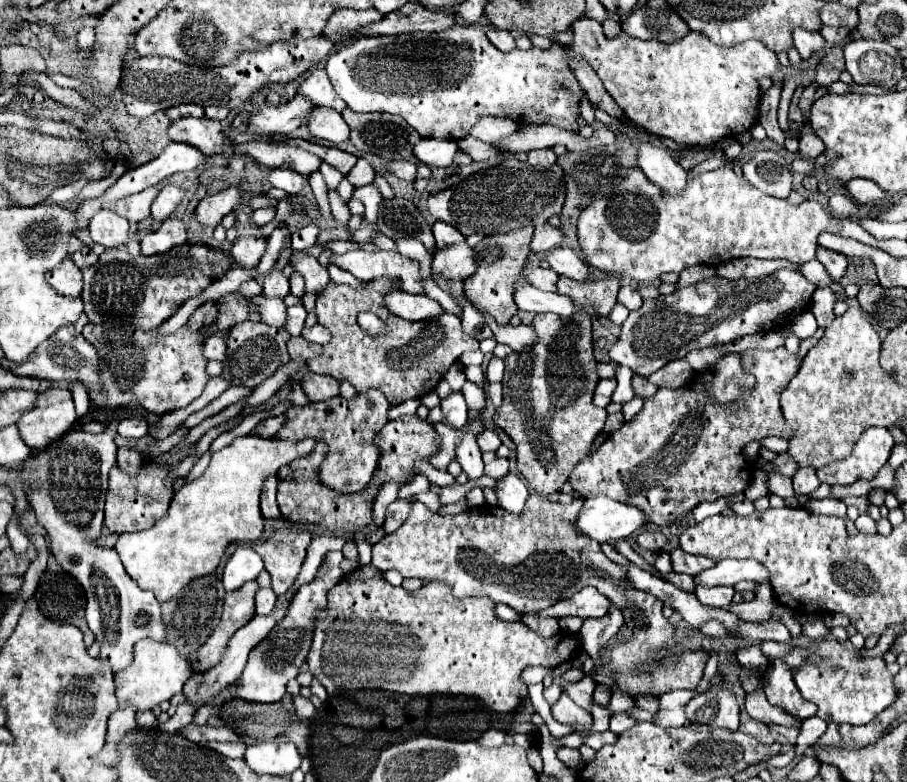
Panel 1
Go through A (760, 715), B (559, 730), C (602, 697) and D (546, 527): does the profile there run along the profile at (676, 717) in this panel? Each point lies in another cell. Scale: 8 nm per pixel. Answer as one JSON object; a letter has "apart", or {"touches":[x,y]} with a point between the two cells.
{"A":"apart","B":"apart","C":"apart","D":{"touches":[667,692]}}

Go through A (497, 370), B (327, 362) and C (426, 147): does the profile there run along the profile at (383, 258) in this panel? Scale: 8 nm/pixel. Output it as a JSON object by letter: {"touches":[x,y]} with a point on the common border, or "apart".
{"A":"apart","B":{"touches":[389,278]},"C":"apart"}

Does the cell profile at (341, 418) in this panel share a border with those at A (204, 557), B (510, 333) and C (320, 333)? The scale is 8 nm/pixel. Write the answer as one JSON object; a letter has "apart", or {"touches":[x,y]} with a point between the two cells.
{"A":{"touches":[296,441]},"B":"apart","C":"apart"}

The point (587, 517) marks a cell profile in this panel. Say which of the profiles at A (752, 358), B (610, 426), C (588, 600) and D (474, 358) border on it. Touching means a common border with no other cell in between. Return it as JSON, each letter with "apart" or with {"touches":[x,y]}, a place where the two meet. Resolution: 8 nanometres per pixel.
{"A":{"touches":[621,502]},"B":"apart","C":"apart","D":"apart"}

